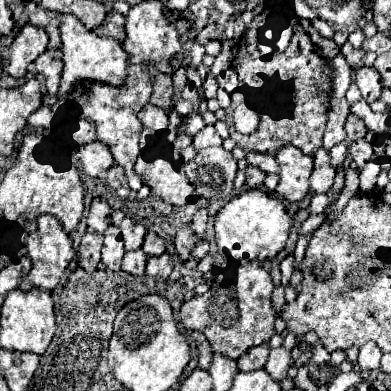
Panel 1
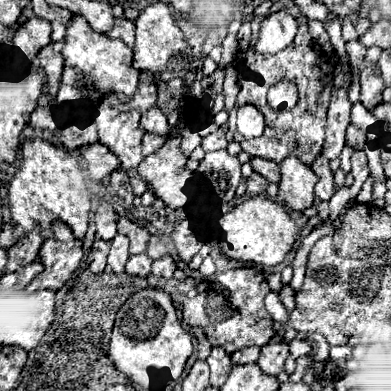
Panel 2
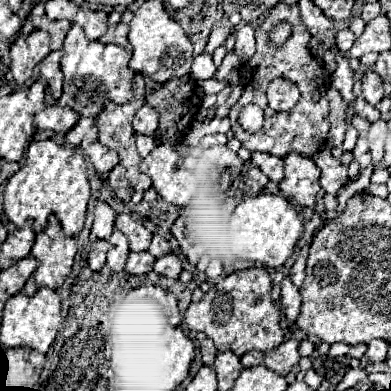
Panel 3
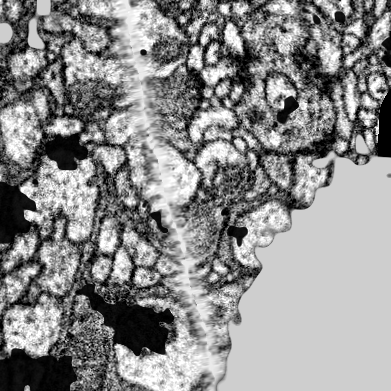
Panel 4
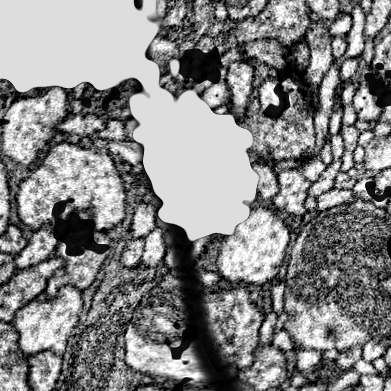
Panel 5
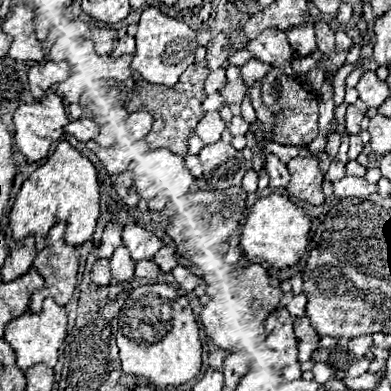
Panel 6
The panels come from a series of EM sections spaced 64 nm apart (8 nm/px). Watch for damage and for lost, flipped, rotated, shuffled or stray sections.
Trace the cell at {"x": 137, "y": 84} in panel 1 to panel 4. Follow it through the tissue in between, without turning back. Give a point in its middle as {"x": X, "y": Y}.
{"x": 121, "y": 127}

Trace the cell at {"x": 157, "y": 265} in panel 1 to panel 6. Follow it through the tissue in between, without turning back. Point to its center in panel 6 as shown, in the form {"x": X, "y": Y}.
{"x": 187, "y": 281}

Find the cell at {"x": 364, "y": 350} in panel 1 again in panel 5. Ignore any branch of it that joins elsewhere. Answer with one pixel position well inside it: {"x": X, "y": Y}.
{"x": 372, "y": 351}

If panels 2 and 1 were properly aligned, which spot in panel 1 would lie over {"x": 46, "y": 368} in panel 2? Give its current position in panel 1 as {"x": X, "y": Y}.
{"x": 59, "y": 373}

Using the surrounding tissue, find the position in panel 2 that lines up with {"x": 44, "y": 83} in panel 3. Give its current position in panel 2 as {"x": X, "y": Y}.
{"x": 44, "y": 77}

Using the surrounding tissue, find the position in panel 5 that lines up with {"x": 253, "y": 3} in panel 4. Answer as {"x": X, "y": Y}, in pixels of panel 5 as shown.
{"x": 248, "y": 6}

